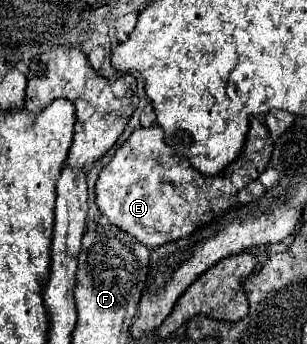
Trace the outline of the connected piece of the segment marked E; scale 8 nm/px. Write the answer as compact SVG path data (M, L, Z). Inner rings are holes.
M258 118L250 120L250 132L240 158L212 178L196 172L184 156L174 154L174 150L164 144L160 126L140 128L116 150L114 158L100 172L96 182L96 206L114 226L134 236L144 246L158 248L190 236L212 218L234 208L236 194L266 170L270 156L272 140Z

